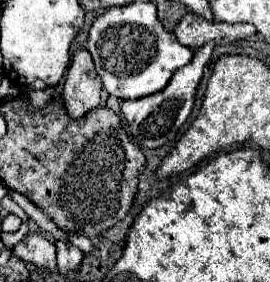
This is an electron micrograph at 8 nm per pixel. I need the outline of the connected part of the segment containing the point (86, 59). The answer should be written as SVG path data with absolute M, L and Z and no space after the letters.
M86 48L76 50L62 90L68 114L72 118L80 118L88 110L96 108L100 104L100 90L102 90L102 80L94 70L90 52Z

